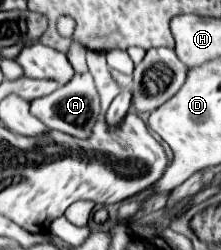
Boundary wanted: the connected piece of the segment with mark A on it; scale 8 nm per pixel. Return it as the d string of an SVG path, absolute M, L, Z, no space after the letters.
M89 72L75 74L67 84L59 86L55 92L43 98L31 100L31 114L37 116L47 128L61 130L65 134L75 134L77 138L87 138L91 132L91 126L97 122L99 116L99 94L95 90L93 78Z

